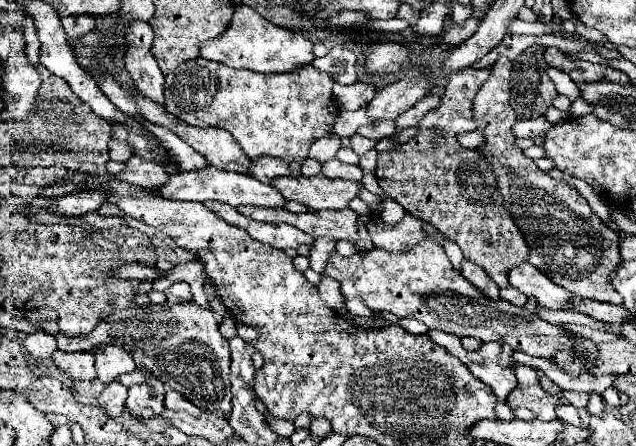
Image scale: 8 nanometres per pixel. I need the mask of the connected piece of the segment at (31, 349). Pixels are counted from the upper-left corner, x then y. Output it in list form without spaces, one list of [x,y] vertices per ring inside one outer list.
[[[35,331],[23,339],[23,347],[35,359],[49,359],[57,349],[57,343],[55,343],[55,335],[47,331]]]

